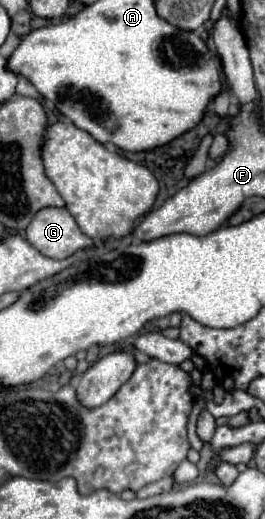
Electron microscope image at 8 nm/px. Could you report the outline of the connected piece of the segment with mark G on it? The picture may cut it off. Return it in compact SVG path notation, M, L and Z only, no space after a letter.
M65 208L39 210L27 226L25 236L31 246L49 258L67 258L81 248L93 246L93 240L79 230Z

